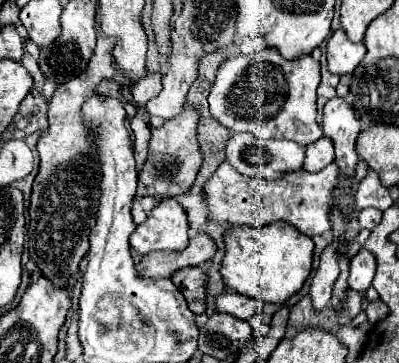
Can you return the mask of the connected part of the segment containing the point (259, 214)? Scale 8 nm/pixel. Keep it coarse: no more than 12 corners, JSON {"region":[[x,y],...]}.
{"region":[[223,162],[205,182],[209,218],[305,236],[331,230],[341,180],[331,162],[281,180]]}

